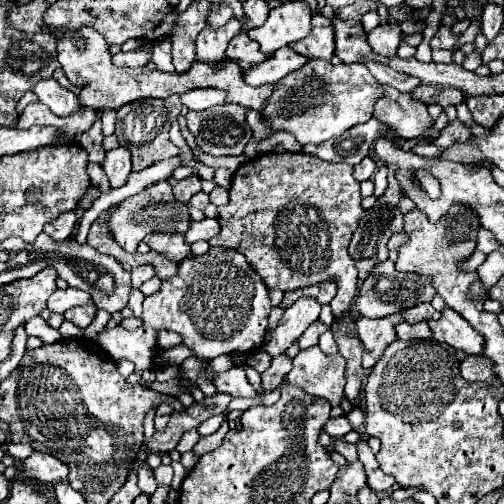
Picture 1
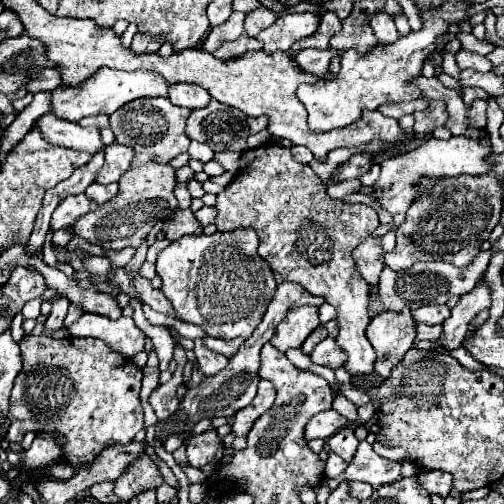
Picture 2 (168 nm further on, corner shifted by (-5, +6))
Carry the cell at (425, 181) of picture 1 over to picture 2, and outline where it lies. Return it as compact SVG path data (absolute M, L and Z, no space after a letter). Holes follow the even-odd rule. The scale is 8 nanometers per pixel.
M451 136L449 140L437 140L431 138L427 140L423 146L383 160L381 166L381 174L379 180L371 186L373 192L369 194L383 210L387 210L391 216L399 214L399 212L407 212L409 204L423 194L421 188L417 188L417 182L421 178L443 178L443 176L459 176L459 174L485 174L491 164L485 162L485 158L491 154L491 142L489 138L481 138L481 140L473 140L467 136Z

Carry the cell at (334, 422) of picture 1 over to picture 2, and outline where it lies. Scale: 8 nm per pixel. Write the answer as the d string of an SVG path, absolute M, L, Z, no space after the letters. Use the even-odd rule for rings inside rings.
M335 410L319 412L315 418L311 418L311 422L307 422L305 438L307 440L313 440L313 438L327 440L327 438L331 438L331 434L341 430L345 424L347 424L347 420Z

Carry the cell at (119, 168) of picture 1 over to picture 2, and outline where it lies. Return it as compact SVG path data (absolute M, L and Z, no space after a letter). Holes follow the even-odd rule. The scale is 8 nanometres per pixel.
M117 142L105 146L103 152L105 152L105 164L97 172L93 182L99 182L99 184L117 182L131 168L131 158L135 152L129 146L121 146Z

